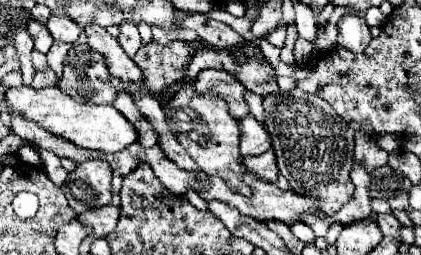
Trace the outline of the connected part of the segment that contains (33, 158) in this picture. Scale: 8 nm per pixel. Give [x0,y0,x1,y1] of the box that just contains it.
[18,147,40,165]

